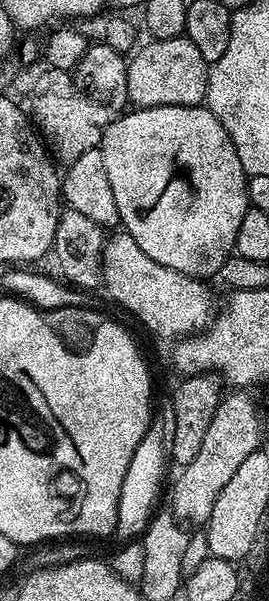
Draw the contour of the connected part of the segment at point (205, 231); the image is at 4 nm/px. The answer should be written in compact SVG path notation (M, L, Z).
M204 104L132 108L124 113L128 112L121 118L113 117L98 147L118 204L120 226L138 240L138 248L150 260L158 260L158 264L174 268L174 272L201 280L219 275L222 264L236 249L238 228L250 205L249 175L244 173L242 160L238 160L232 137Z

